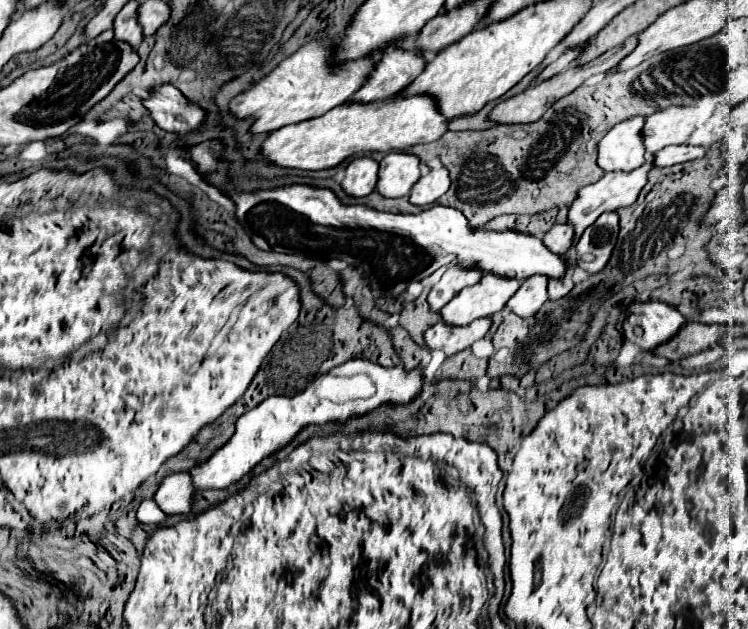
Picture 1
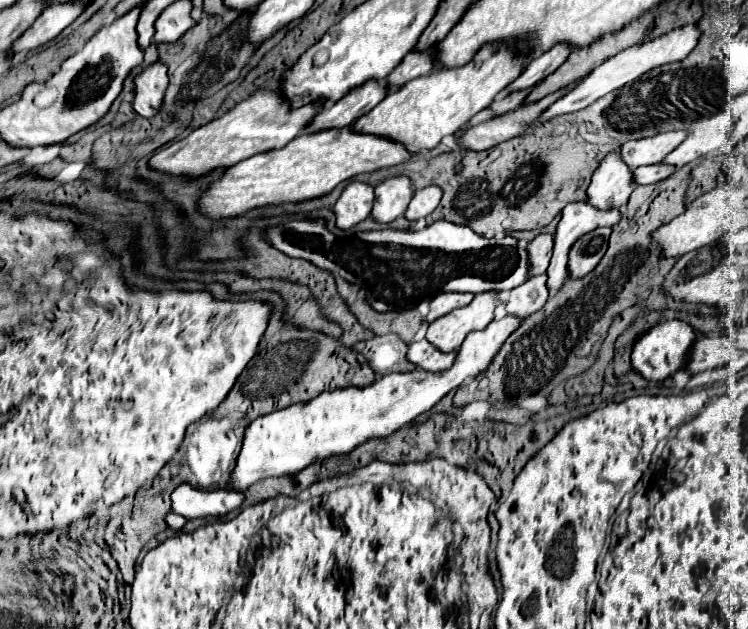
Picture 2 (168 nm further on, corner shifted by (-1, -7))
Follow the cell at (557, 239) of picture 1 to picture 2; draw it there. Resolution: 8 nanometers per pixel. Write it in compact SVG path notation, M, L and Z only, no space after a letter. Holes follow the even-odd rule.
M538 235L536 239L532 239L532 243L526 245L528 265L532 265L532 275L530 277L546 273L546 267L548 267L550 257L552 257L552 245L554 245L552 235Z

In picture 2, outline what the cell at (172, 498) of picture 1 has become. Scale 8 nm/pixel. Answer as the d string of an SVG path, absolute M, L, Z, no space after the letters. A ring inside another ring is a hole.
M188 483L176 487L172 493L172 511L184 515L186 519L196 517L218 517L232 509L238 509L244 501L244 491L234 489L214 489L200 491Z

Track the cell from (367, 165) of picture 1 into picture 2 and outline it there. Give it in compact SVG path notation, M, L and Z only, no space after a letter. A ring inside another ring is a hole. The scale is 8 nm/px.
M358 181L350 183L336 201L336 205L332 207L336 215L336 227L348 231L354 225L358 225L370 215L372 203L374 203L374 189L370 185Z

